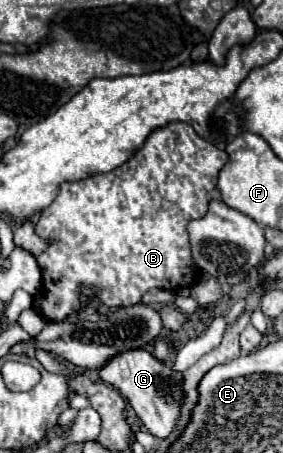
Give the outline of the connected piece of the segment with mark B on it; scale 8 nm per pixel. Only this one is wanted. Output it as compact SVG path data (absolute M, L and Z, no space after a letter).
M169 123L155 129L145 145L125 165L109 173L95 173L81 181L67 181L61 185L55 201L41 213L35 231L41 237L53 237L57 243L49 245L45 253L37 257L43 273L43 287L35 295L35 307L49 321L63 321L71 317L79 307L79 283L85 287L101 287L97 299L109 307L129 307L141 301L141 295L153 287L177 291L195 283L195 267L191 261L191 249L185 225L191 219L199 219L207 211L211 199L219 199L217 175L227 163L227 153L195 135L187 123Z

